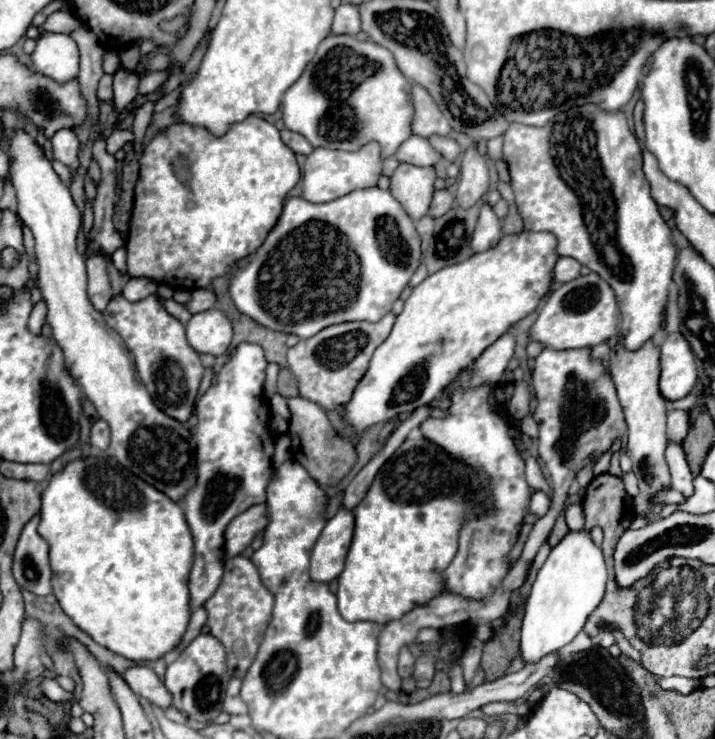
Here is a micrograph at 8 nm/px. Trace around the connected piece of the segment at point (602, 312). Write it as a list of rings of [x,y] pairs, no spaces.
[[[588,273],[554,289],[550,299],[542,307],[536,323],[532,325],[530,339],[540,341],[548,349],[580,349],[608,341],[616,335],[618,325],[620,311],[612,287],[600,275]]]

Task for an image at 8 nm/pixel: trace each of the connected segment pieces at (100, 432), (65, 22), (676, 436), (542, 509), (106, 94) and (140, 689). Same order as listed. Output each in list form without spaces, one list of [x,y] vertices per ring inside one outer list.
[[[102,419],[94,421],[92,431],[90,431],[90,441],[92,441],[94,447],[98,447],[102,451],[108,449],[108,445],[110,445],[110,429],[108,429],[106,421],[102,421]]]
[[[56,11],[52,13],[46,23],[42,25],[42,31],[48,33],[70,33],[76,27],[80,27],[80,19],[74,17],[70,11]]]
[[[688,411],[668,413],[668,437],[672,441],[682,441],[688,433]]]
[[[536,491],[530,501],[530,513],[534,513],[536,517],[542,517],[546,515],[548,507],[550,507],[550,497],[544,491]]]
[[[104,75],[98,83],[98,101],[112,101],[114,95],[112,95],[112,75]]]
[[[132,665],[132,667],[128,667],[120,675],[124,677],[124,681],[128,681],[130,689],[136,695],[148,699],[150,703],[154,703],[154,705],[158,705],[162,709],[170,707],[172,697],[166,691],[164,683],[158,679],[158,675],[150,667],[146,667],[146,665]]]

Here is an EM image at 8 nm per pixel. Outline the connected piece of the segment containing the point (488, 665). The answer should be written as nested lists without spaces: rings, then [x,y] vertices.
[[[522,611],[516,615],[506,617],[504,627],[500,627],[490,641],[484,643],[482,653],[482,669],[486,673],[486,679],[494,681],[504,675],[510,659],[518,655],[520,645],[520,625],[522,625]]]

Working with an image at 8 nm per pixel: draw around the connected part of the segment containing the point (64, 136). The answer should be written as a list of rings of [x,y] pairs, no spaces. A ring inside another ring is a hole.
[[[60,129],[54,137],[52,137],[52,155],[54,159],[58,159],[64,165],[78,165],[78,151],[80,151],[80,143],[74,135],[74,131],[70,129]]]

